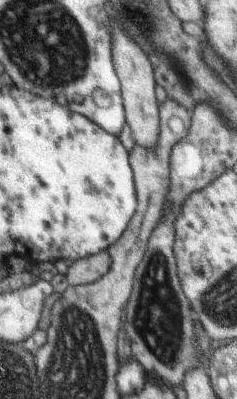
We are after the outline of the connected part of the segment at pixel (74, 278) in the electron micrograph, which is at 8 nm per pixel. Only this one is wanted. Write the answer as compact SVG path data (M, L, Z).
M107 250L97 254L92 254L87 258L80 258L76 262L72 262L66 270L66 280L69 286L79 286L82 284L90 284L94 280L98 280L100 276L104 276L110 265L110 256Z

